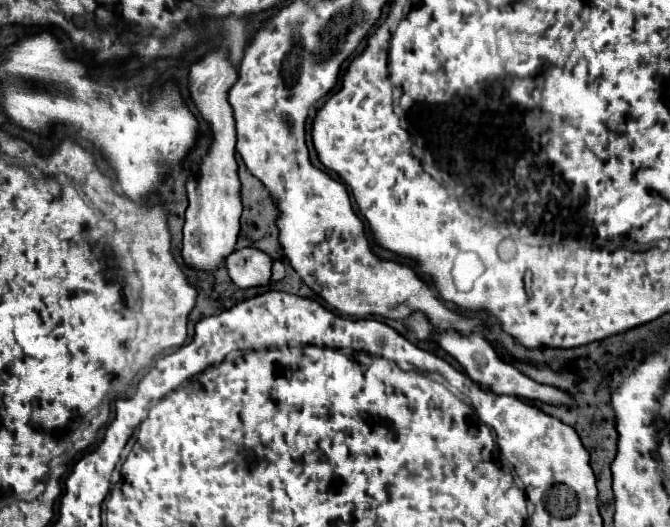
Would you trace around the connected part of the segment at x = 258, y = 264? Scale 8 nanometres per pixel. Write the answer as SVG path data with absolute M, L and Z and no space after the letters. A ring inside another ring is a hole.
M242 248L226 258L226 268L238 288L268 286L272 258L258 248Z

